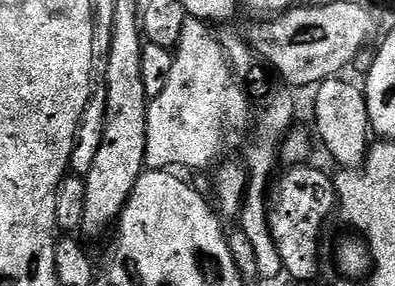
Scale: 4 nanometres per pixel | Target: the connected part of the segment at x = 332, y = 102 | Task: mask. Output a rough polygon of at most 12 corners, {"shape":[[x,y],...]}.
{"shape":[[315,86],[316,133],[341,170],[368,157],[364,90]]}

